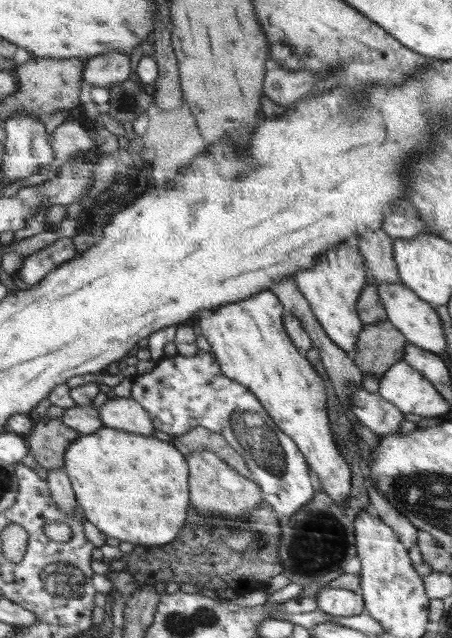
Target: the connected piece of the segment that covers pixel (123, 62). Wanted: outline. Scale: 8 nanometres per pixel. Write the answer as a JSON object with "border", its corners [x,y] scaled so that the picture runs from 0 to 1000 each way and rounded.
{"border":[[[235,83],[186,100],[186,129],[195,135],[237,139],[248,130],[274,129],[288,122],[288,86],[263,83]]]}

